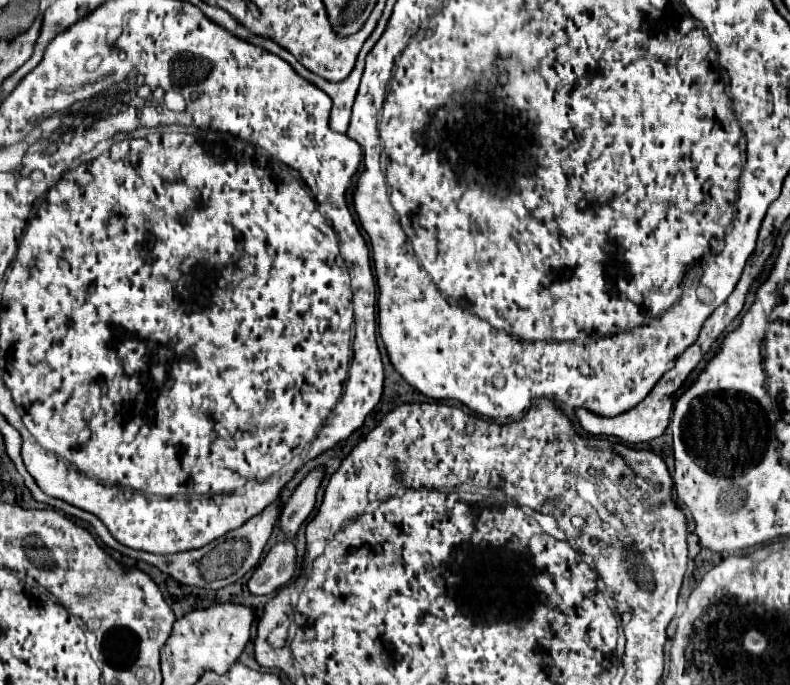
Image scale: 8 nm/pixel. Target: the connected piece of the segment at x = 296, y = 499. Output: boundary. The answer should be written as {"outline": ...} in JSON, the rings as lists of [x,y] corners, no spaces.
{"outline":[[[321,467],[311,471],[303,479],[303,483],[297,487],[293,497],[287,501],[287,505],[283,507],[279,527],[287,535],[287,539],[295,539],[299,525],[309,517],[309,513],[311,513],[311,509],[315,505],[315,493],[317,493],[317,487],[321,483],[321,477],[323,477]]]}

